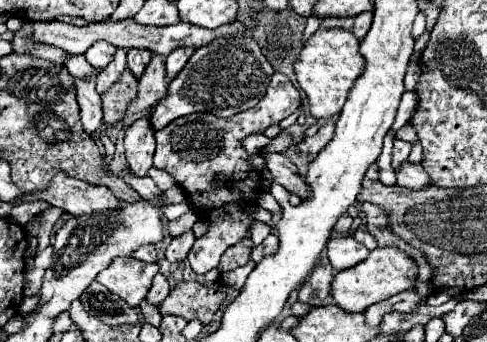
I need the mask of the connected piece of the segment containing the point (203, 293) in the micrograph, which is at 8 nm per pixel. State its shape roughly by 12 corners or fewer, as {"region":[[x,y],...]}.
{"region":[[179,281],[159,305],[161,315],[209,325],[227,291]]}

